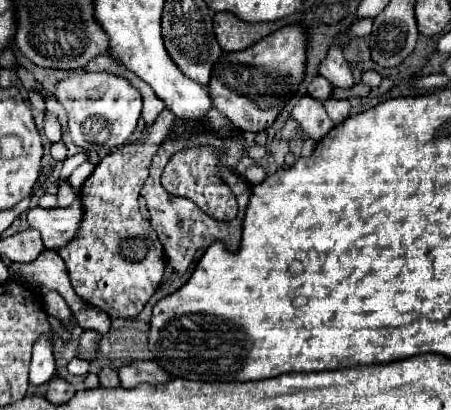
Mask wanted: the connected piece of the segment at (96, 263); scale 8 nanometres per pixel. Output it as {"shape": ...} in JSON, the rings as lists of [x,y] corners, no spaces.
{"shape":[[[165,108],[135,142],[101,158],[93,174],[81,186],[83,220],[79,232],[57,250],[67,264],[75,294],[87,306],[95,306],[111,318],[137,318],[163,280],[165,250],[149,220],[141,216],[139,190],[149,176],[151,158],[175,126],[175,120],[175,114]]]}

